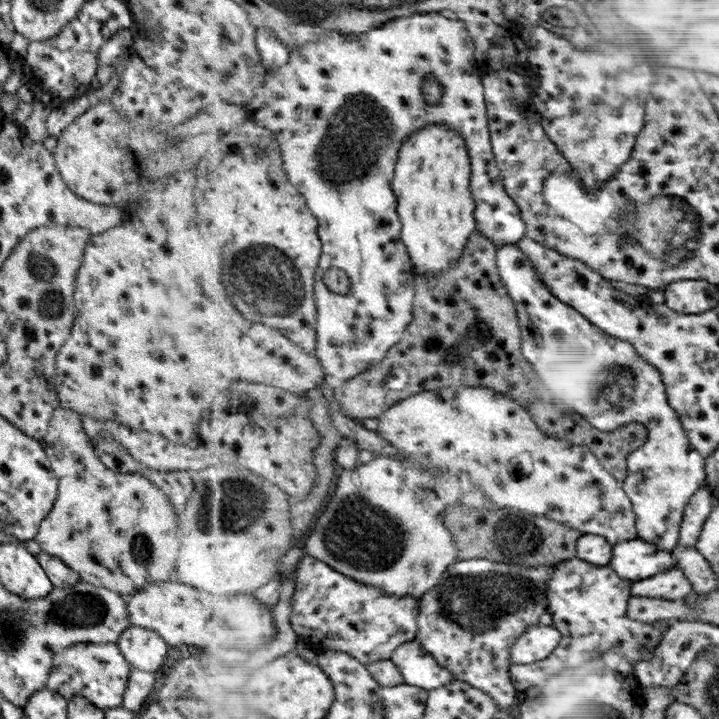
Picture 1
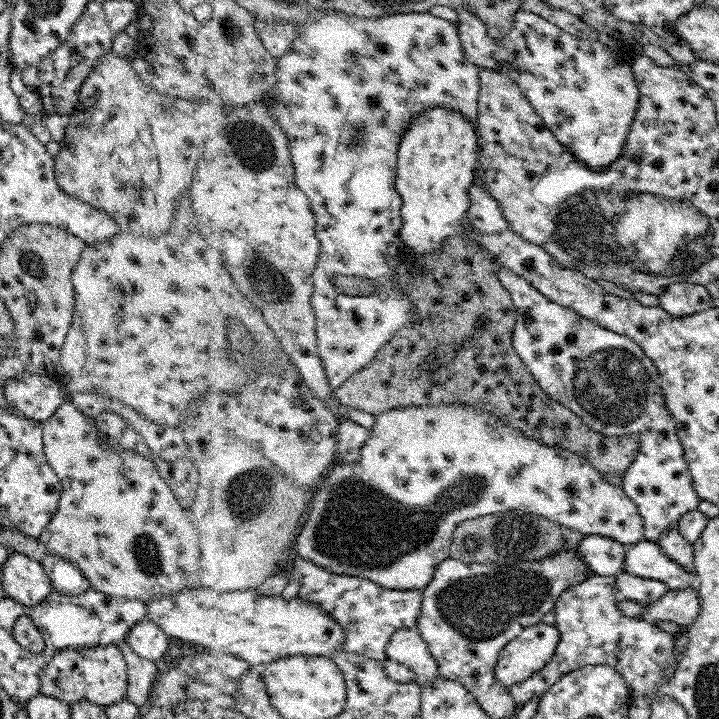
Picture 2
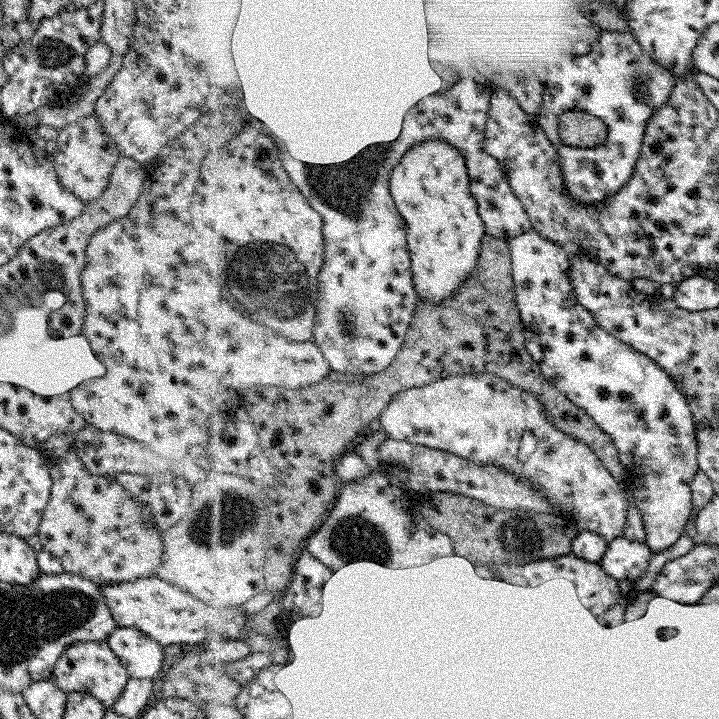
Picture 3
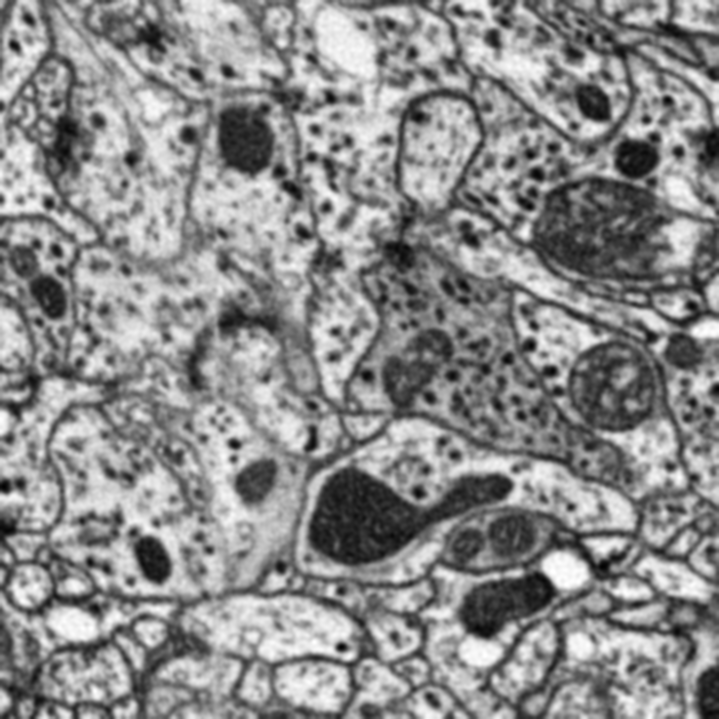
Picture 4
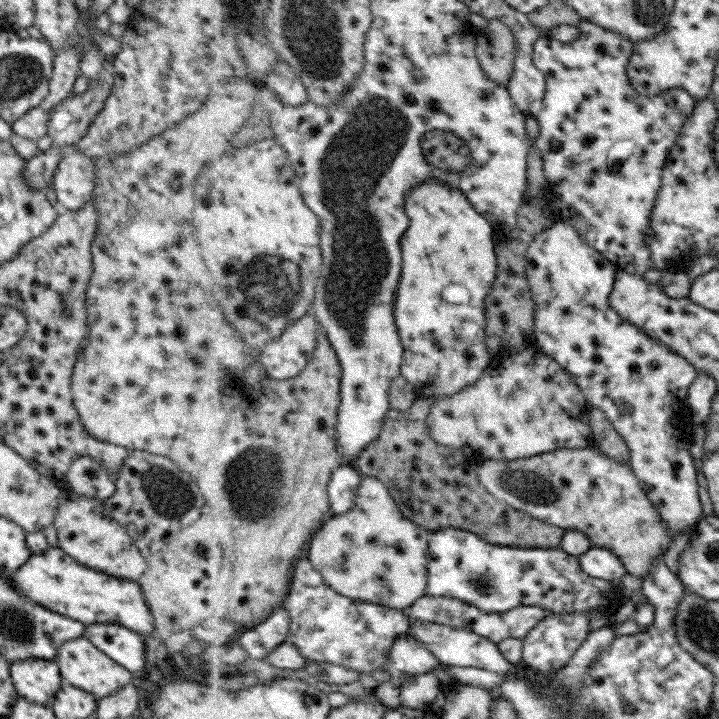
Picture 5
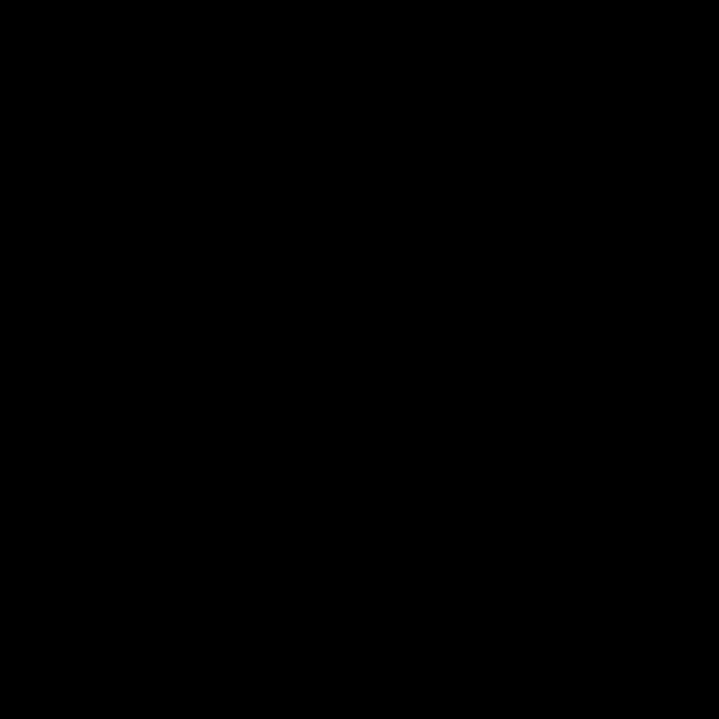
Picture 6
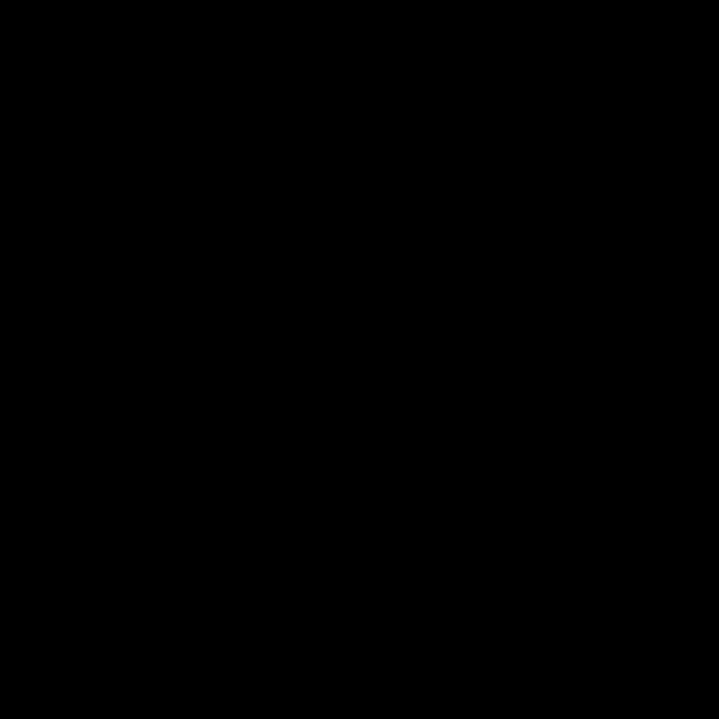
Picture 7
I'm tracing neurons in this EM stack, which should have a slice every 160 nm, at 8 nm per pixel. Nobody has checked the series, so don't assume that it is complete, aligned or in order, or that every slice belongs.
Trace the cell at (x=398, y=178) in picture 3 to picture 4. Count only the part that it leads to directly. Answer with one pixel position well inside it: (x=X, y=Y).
(x=444, y=133)

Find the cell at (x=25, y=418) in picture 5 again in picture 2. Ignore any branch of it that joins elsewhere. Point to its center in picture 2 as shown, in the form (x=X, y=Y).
(x=32, y=274)

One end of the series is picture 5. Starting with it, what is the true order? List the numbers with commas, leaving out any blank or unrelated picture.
5, 3, 1, 2, 4

